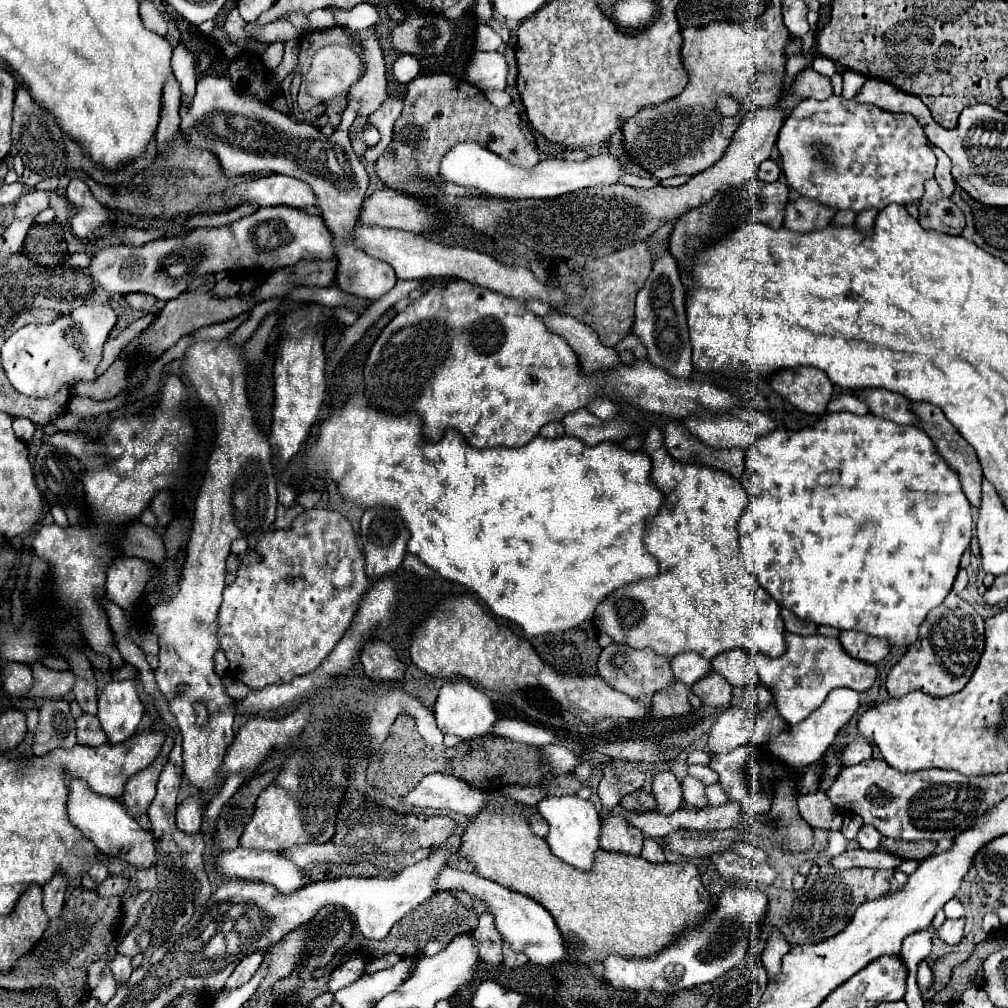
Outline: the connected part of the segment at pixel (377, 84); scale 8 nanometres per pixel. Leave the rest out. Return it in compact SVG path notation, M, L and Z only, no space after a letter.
M358 30L354 34L356 34L358 42L364 46L366 72L358 80L358 84L354 84L350 88L348 102L350 100L360 102L358 116L368 118L378 108L378 104L382 104L386 100L386 76L384 76L386 70L384 70L382 50L380 50L374 30L362 30L362 32Z

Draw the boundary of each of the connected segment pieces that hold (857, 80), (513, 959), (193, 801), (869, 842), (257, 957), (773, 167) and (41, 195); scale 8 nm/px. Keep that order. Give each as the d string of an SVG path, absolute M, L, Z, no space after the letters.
M846 70L842 78L844 78L844 94L842 94L844 98L854 98L854 94L858 94L862 84L866 82L866 76L854 70Z
M505 941L502 945L502 954L503 964L510 966L510 968L518 968L518 966L522 966L522 964L526 964L526 962L528 962L528 960L526 960L526 956L522 956L522 954L514 952L510 948L510 945Z
M200 792L196 798L188 798L176 810L176 826L186 834L198 834L202 822L202 806L212 798L212 792Z
M862 826L862 830L858 832L858 838L856 838L860 848L866 848L866 850L878 850L880 840L882 840L882 834L874 826Z
M254 952L254 954L250 954L250 956L246 956L246 958L244 958L236 968L234 968L232 976L228 978L228 982L224 984L222 990L240 988L242 984L246 984L246 982L256 974L260 962L262 962L262 952Z
M774 160L762 162L762 166L758 170L758 178L760 180L764 180L764 182L776 182L778 176L780 176L780 168L778 168L778 164Z
M46 190L28 192L26 196L20 198L20 206L16 208L16 218L24 218L24 216L30 216L34 212L46 210L48 208L48 200L50 200L50 192L46 192Z

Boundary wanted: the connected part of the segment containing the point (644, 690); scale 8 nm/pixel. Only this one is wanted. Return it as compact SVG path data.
M610 644L600 652L598 672L608 686L628 694L634 700L648 700L650 696L654 696L660 690L666 690L674 682L674 674L668 658L656 654L650 648L630 650L628 646L622 646L622 644Z

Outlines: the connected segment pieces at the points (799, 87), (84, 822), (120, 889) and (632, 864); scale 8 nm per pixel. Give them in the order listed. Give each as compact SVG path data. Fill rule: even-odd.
M812 68L804 70L798 74L798 80L794 80L794 86L788 90L788 96L790 94L796 94L800 98L826 100L828 98L828 78L820 76Z
M70 780L68 816L74 822L74 826L78 826L78 830L82 830L82 834L86 834L88 838L92 838L92 842L104 854L110 854L110 856L116 856L116 858L124 858L128 864L132 864L132 866L136 866L140 870L144 870L144 868L148 870L150 866L158 864L158 848L156 848L152 832L146 832L124 810L124 806L118 800L94 794L86 786L86 782L82 782L82 780Z
M108 876L102 884L96 886L98 896L102 894L102 898L110 898L110 896L124 896L128 890L128 880L124 876Z
M494 792L494 812L490 814L478 814L468 826L462 836L460 856L474 862L478 874L482 878L494 880L514 892L520 892L524 896L530 896L532 900L538 900L554 918L558 924L558 930L562 934L562 940L566 944L568 958L576 964L590 964L590 962L602 962L608 954L618 954L624 958L648 958L656 956L688 928L694 928L700 924L710 910L714 910L714 900L710 892L700 882L700 874L696 866L688 862L676 862L676 864L652 864L644 858L634 856L622 856L622 854L606 854L604 850L598 852L598 858L594 862L594 870L590 874L562 862L556 858L546 840L538 838L532 830L528 820L518 812L514 812L514 800L506 798L498 792Z

